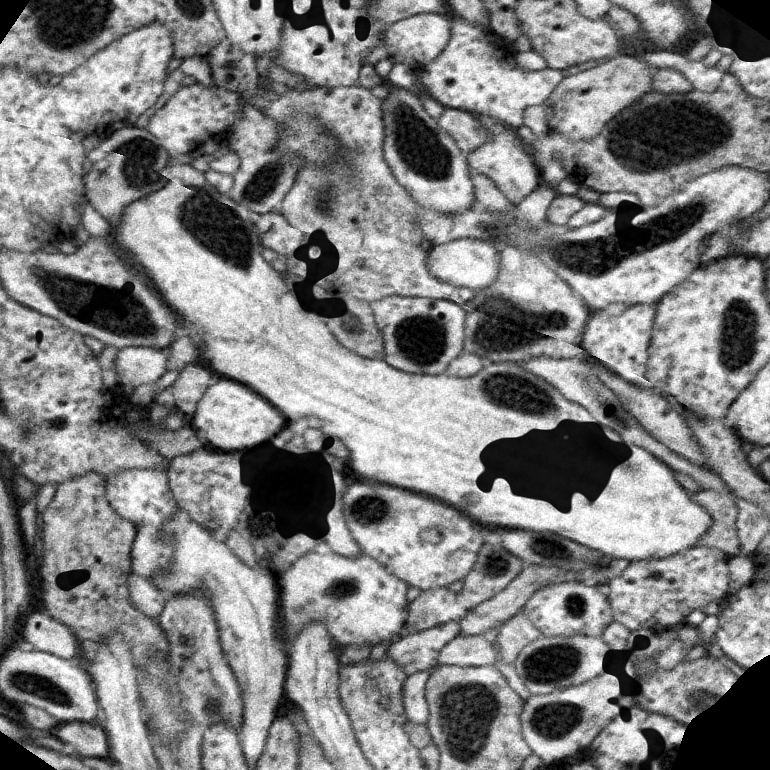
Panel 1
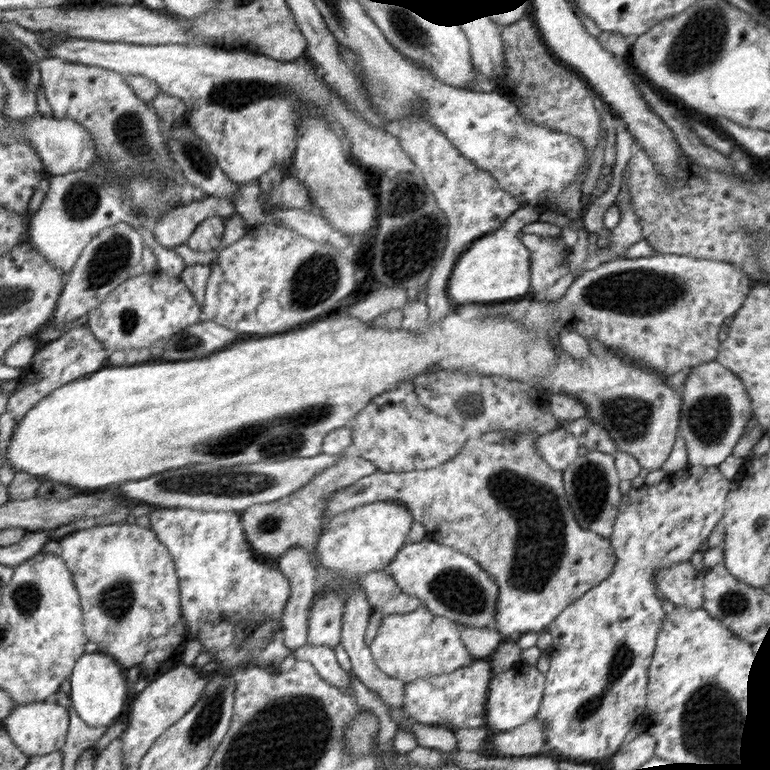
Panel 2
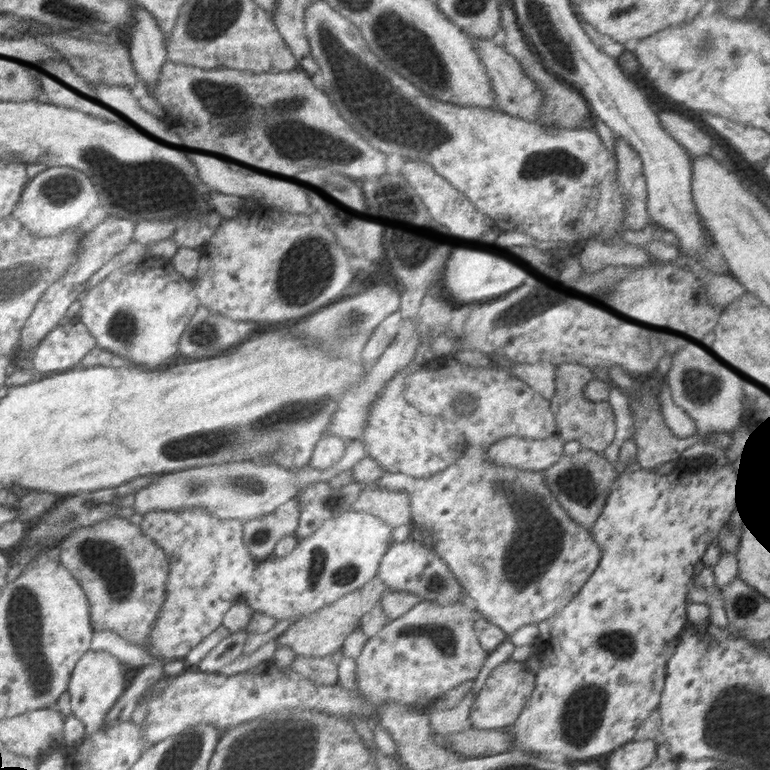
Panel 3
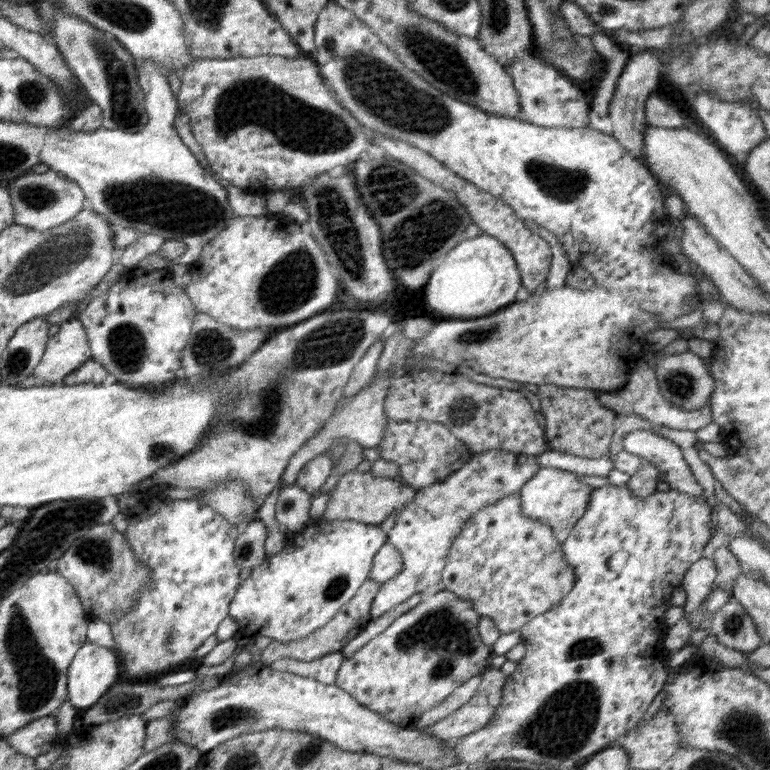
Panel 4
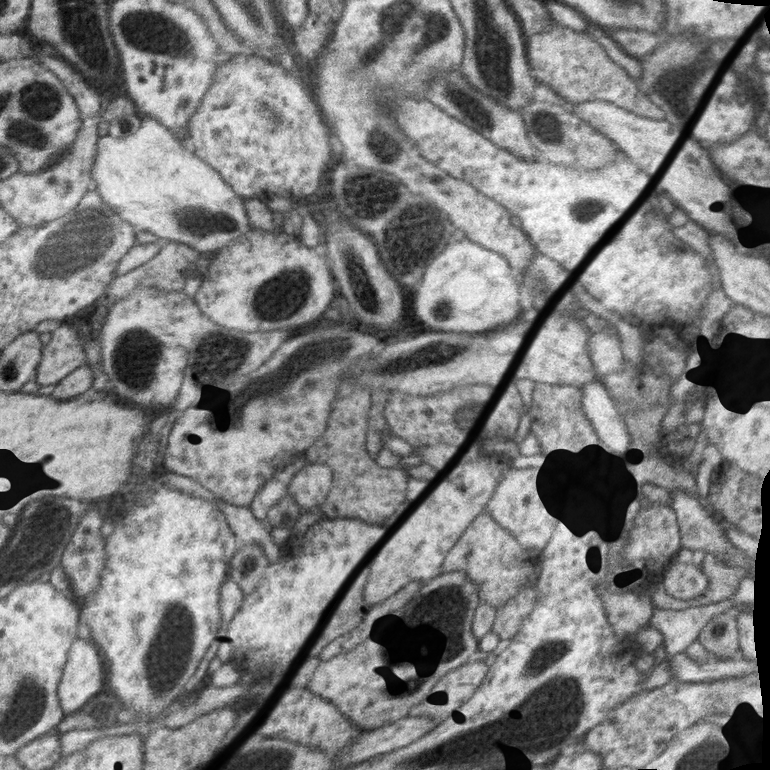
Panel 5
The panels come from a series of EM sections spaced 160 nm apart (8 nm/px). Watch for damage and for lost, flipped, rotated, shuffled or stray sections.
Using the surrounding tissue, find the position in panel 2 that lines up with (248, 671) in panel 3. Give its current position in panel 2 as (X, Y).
(246, 663)

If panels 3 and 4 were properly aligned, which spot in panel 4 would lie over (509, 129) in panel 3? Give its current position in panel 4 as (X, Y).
(515, 116)

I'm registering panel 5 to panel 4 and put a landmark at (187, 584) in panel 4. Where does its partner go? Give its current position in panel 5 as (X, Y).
(190, 593)

